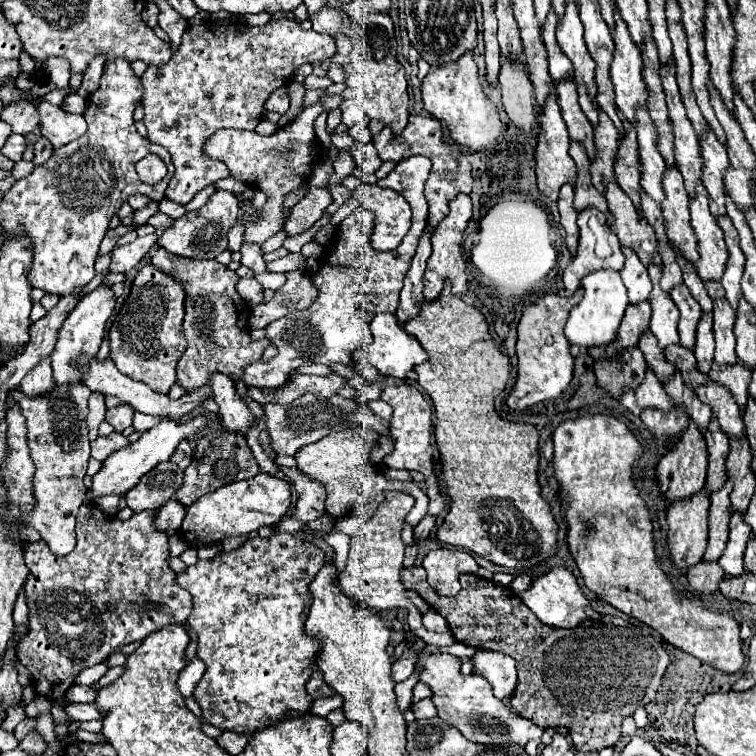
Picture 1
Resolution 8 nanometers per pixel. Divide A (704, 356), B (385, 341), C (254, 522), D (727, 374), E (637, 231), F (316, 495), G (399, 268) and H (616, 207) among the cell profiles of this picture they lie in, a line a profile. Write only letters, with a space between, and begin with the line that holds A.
A
B
C
D
E H
F
G

